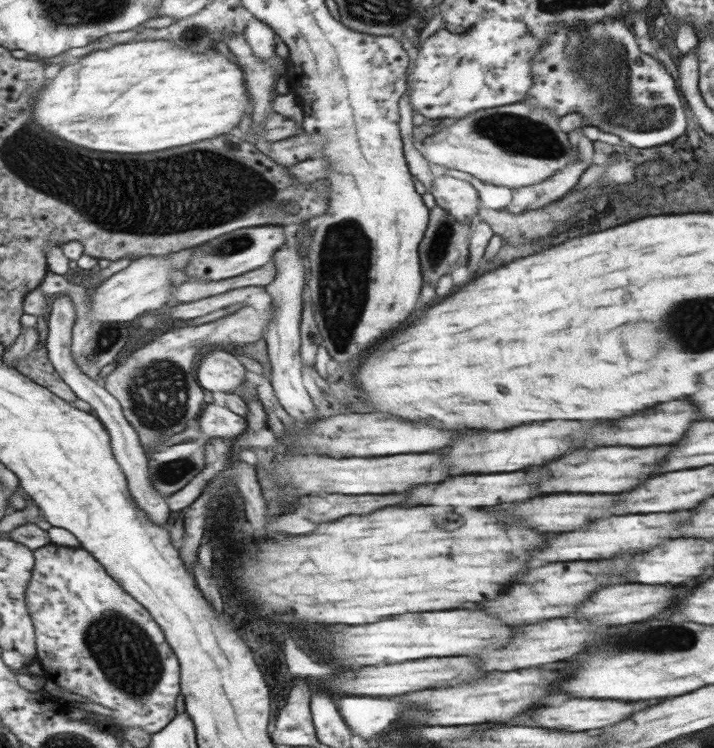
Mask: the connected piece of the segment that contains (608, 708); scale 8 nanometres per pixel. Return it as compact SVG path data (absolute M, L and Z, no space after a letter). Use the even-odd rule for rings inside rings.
M568 700L562 706L546 706L538 708L538 712L532 714L532 724L540 728L552 728L552 730L568 730L568 732L578 732L578 730L594 730L594 728L604 728L610 724L616 724L620 720L630 718L632 712L644 710L648 706L654 706L658 700L646 700L646 702L620 702L620 700Z

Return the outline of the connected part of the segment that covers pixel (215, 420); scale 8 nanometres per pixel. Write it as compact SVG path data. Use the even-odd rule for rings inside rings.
M214 403L204 412L200 426L212 438L236 439L236 436L244 435L249 429L249 420L234 412L227 404L219 406Z

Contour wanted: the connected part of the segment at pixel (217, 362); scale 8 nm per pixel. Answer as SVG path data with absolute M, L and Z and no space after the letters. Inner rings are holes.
M219 347L216 352L207 354L199 370L201 385L212 392L236 392L244 388L244 383L251 377L238 356L232 350Z

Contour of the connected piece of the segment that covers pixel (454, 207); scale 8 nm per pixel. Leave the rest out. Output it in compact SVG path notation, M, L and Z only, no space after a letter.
M448 173L433 180L431 190L437 206L448 211L458 222L470 223L479 214L479 192L466 180Z

